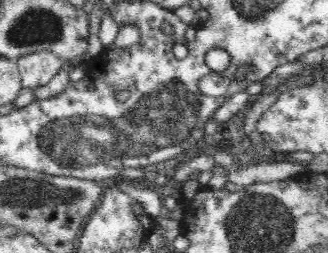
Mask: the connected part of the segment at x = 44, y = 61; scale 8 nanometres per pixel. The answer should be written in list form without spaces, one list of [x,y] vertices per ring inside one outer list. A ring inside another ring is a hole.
[[[49,50],[27,54],[17,60],[21,81],[24,88],[36,90],[46,86],[61,68],[66,68],[66,63],[52,54]]]

